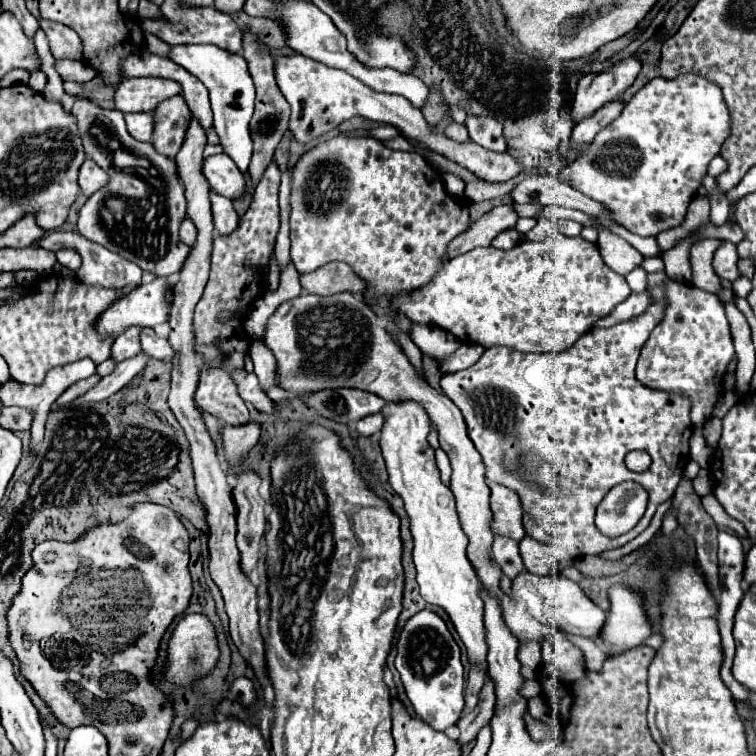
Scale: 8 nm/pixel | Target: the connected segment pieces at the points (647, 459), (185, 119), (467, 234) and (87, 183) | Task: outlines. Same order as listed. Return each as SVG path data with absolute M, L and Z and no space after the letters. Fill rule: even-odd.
M635 450L635 452L629 452L627 458L627 468L633 470L633 472L645 472L649 466L651 466L651 456L647 452L641 452L641 450Z
M173 96L161 102L153 116L155 116L153 146L159 154L173 160L185 140L185 132L191 122L191 112L183 96Z
M503 204L503 206L493 208L491 212L483 214L479 220L475 220L473 228L465 230L461 236L457 236L457 240L449 242L449 248L445 252L445 262L459 256L459 254L465 254L477 246L489 246L491 240L499 232L513 228L515 222L517 222L517 214L513 212L511 204Z
M85 160L79 170L79 188L85 196L91 196L93 192L101 190L103 184L109 182L109 176L105 170L101 170L93 160Z

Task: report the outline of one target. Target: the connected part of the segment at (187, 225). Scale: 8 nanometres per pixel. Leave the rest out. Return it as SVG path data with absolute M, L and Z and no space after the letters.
M187 218L187 220L183 220L179 236L181 236L181 240L183 240L187 246L193 246L193 244L195 244L195 238L197 238L197 228L195 228L195 224L191 224L191 220L189 220L189 218Z

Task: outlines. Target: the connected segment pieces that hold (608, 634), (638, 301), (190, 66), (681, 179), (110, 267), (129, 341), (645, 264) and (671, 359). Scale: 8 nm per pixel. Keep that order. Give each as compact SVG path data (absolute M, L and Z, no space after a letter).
M615 584L609 590L611 610L607 612L607 624L601 634L601 642L607 644L607 650L627 652L643 644L651 636L651 626L641 606L639 594L631 592L623 584Z
M641 292L641 294L631 294L625 302L621 302L613 312L609 312L609 316L597 320L597 326L599 328L609 328L613 324L619 324L623 320L629 320L631 316L637 316L641 314L643 310L647 310L649 306L649 294L647 292Z
M189 44L189 46L173 46L169 50L169 60L183 66L187 72L197 76L207 86L212 112L215 114L215 132L221 138L223 152L245 174L247 160L251 160L251 148L253 148L249 134L249 120L253 116L253 100L255 100L255 88L247 72L245 58L241 54L231 54L211 44Z
M681 74L673 80L657 76L625 104L621 116L603 128L585 150L581 150L575 162L553 170L551 174L591 200L601 202L613 214L613 220L629 232L639 236L657 236L685 220L687 206L697 196L703 176L707 174L707 166L719 154L729 132L731 114L717 84L711 84L707 78L697 74Z
M61 230L49 232L49 234L41 236L35 244L39 244L45 250L51 250L51 252L57 252L61 248L73 248L75 252L79 252L81 258L83 258L83 264L77 270L77 278L81 282L85 282L85 284L101 284L105 288L119 288L121 290L127 284L139 284L141 282L141 276L143 276L143 270L137 264L133 264L133 262L117 256L115 252L109 252L107 248L103 248L103 246L99 246L95 242L89 242L87 238L83 238L77 232L61 232Z
M129 326L125 332L121 332L113 344L113 360L121 362L125 358L131 358L139 352L139 336L143 332L143 326Z
M660 256L644 258L641 266L648 272L660 272L664 271L664 262Z
M669 280L665 290L669 308L663 322L643 344L637 362L637 380L649 388L687 396L691 400L691 420L695 426L701 426L711 418L711 410L717 404L715 390L721 390L727 366L735 356L731 328L723 302L715 294L675 280Z

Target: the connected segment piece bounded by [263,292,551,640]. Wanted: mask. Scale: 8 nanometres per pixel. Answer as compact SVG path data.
M343 292L329 298L307 294L305 298L293 298L283 302L269 318L263 334L265 346L271 348L277 360L277 386L293 394L309 394L325 388L359 388L383 396L387 402L417 400L431 420L431 426L439 432L441 448L447 452L453 468L451 490L457 500L457 512L461 526L469 538L467 556L487 586L487 590L501 600L503 618L511 632L521 640L541 640L551 628L539 624L529 616L525 604L511 600L499 588L501 568L491 558L493 534L489 528L491 508L489 508L489 486L485 480L485 466L479 452L467 436L467 424L461 410L441 392L431 388L419 378L417 370L403 354L401 346L389 336L389 332L379 328L377 314L355 294Z

